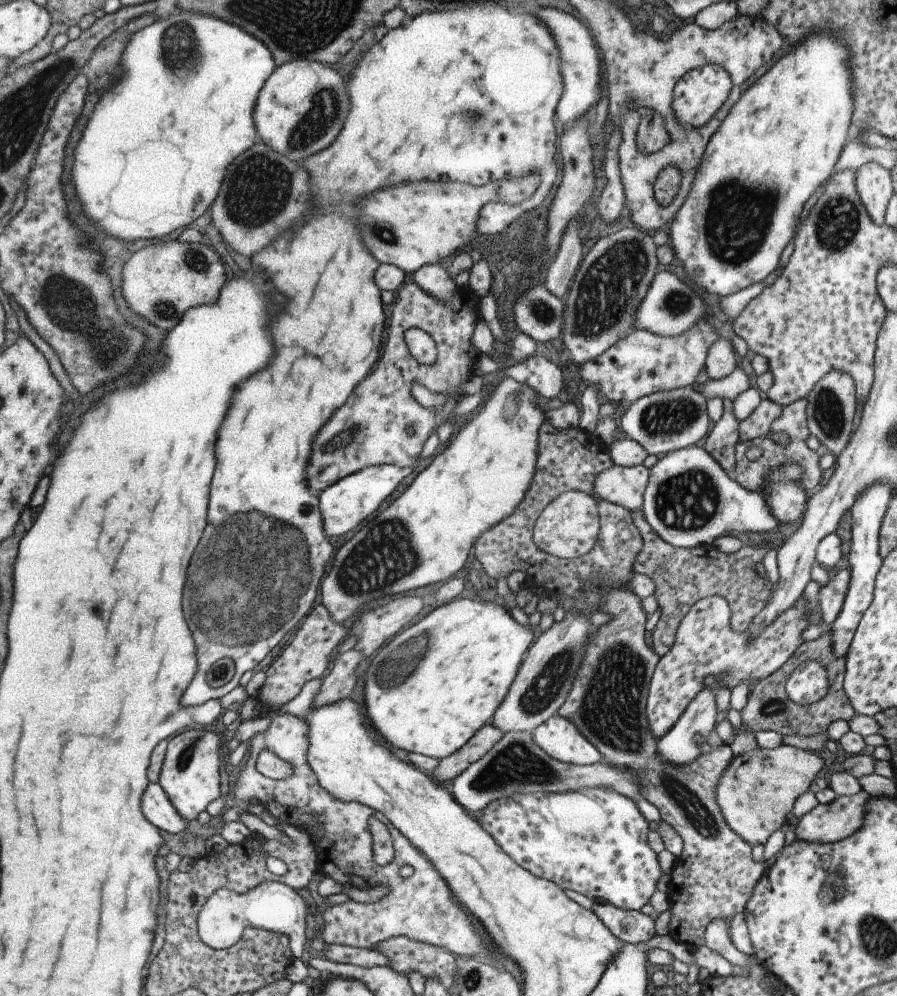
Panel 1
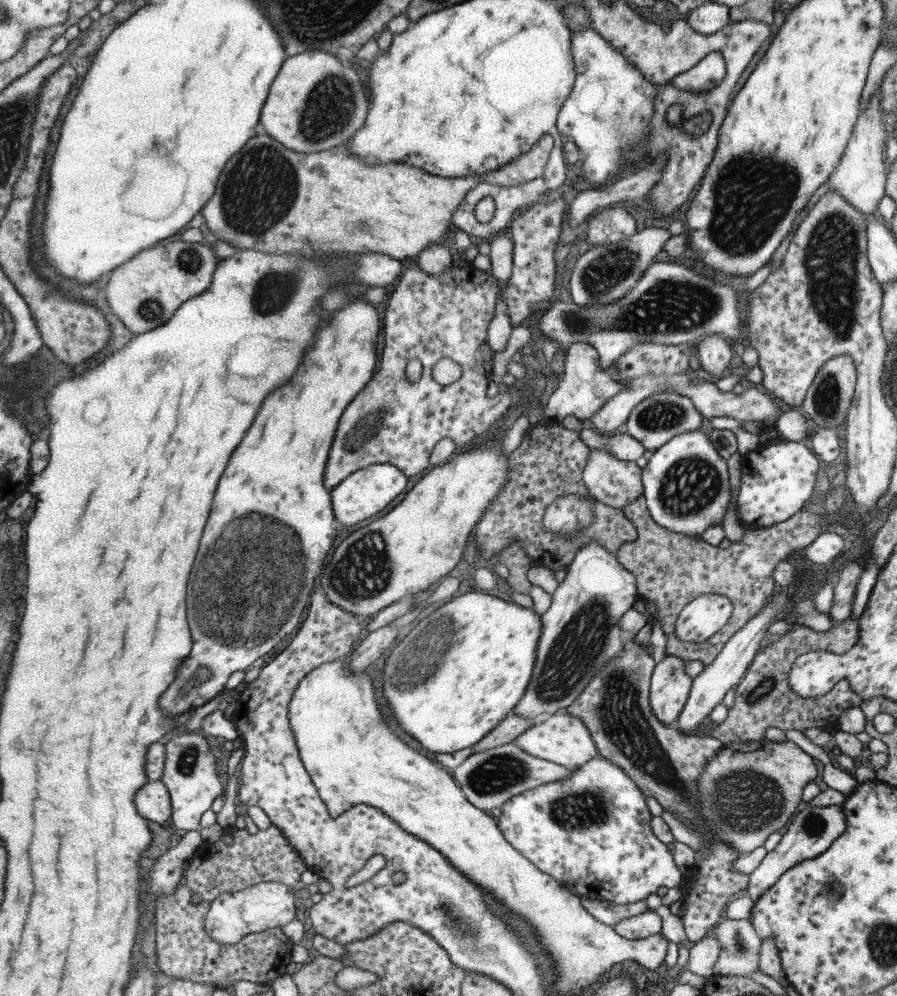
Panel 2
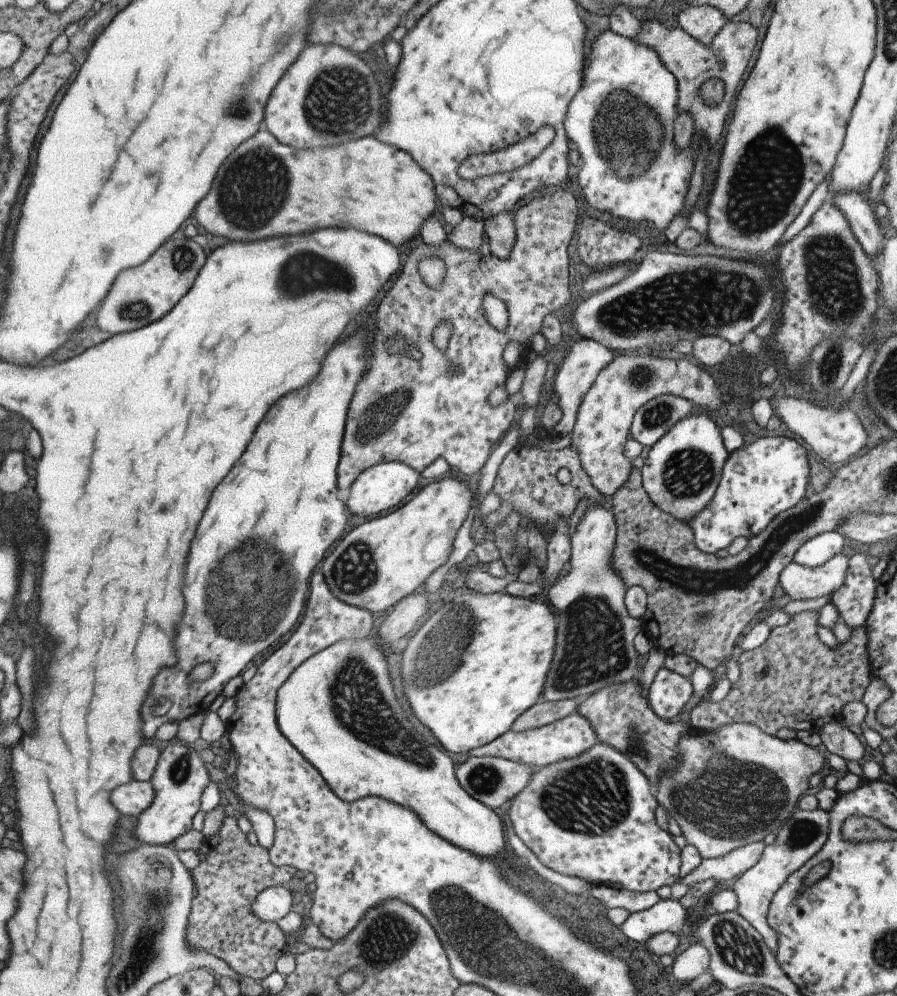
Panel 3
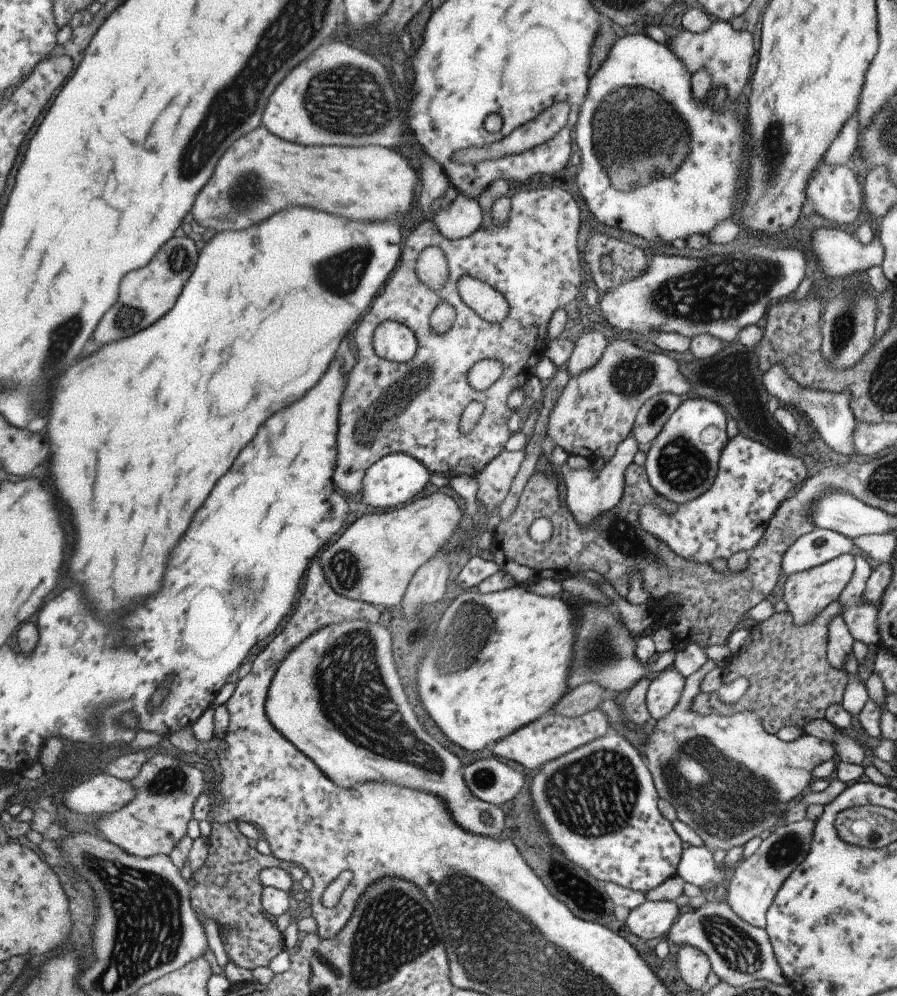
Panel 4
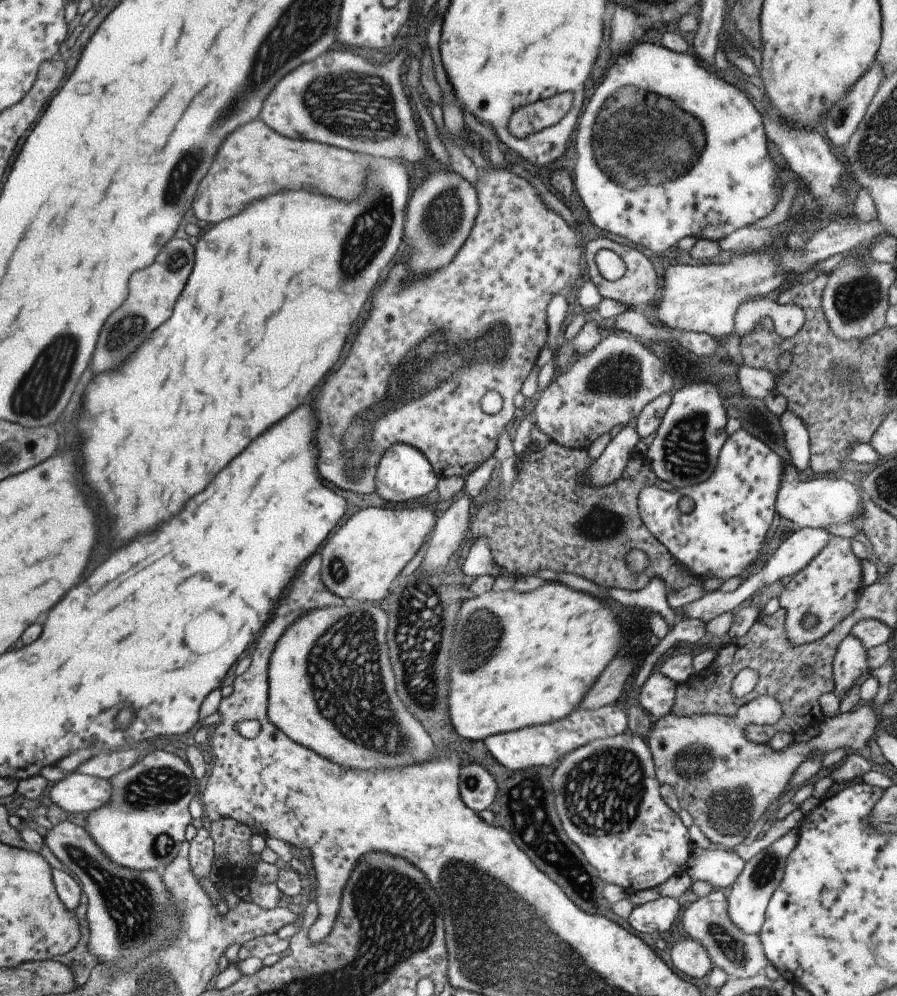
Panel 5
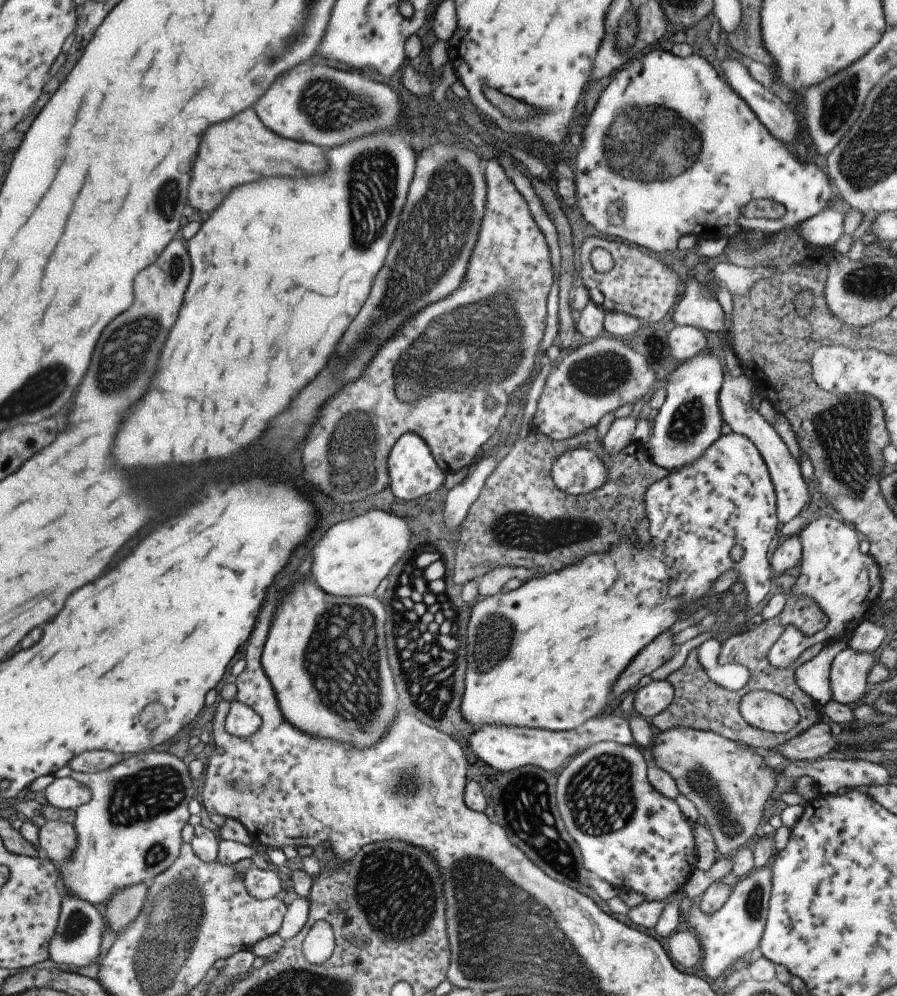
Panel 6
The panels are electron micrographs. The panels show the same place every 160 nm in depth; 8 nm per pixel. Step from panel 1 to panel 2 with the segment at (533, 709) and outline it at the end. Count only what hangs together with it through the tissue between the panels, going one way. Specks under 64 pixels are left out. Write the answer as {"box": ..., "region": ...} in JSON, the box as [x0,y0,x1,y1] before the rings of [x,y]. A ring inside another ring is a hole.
{"box":[511,541,639,721],"region":[[[589,541],[576,551],[573,560],[568,564],[563,582],[551,595],[551,604],[541,615],[542,630],[536,644],[534,670],[521,698],[515,703],[511,714],[525,720],[537,721],[550,717],[566,709],[577,698],[583,687],[590,682],[596,672],[605,663],[614,659],[622,644],[633,638],[633,634],[621,631],[617,625],[618,618],[631,608],[633,601],[639,598],[635,577],[625,570],[615,556],[611,556],[601,545]]]}

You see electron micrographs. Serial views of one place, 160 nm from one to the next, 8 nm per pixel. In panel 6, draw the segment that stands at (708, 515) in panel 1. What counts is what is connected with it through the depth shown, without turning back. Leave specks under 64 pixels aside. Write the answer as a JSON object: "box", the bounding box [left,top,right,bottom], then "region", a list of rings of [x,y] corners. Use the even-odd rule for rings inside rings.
{"box":[645,351,723,473],"region":[[[705,351],[681,362],[673,372],[669,373],[666,383],[662,384],[666,395],[650,425],[650,437],[645,446],[652,464],[656,464],[669,473],[676,471],[696,461],[706,451],[706,448],[723,436],[720,431],[723,422],[718,409],[718,394],[722,386],[721,380],[723,380],[721,372],[723,370],[721,370],[716,356]]]}

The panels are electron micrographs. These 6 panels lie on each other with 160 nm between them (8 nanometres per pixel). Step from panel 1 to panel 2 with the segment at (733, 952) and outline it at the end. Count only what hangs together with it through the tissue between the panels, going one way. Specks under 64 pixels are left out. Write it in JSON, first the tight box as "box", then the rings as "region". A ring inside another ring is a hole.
{"box":[686,933,720,980],"region":[[[709,933],[699,942],[690,946],[686,968],[689,972],[693,972],[693,974],[697,974],[706,980],[713,974],[714,964],[720,952],[719,941],[712,933]]]}

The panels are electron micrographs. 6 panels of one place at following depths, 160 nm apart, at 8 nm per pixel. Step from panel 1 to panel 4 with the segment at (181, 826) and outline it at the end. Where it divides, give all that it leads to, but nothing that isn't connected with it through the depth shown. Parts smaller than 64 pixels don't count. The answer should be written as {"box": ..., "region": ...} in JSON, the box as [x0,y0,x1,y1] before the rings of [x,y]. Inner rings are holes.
{"box":[65,774,137,814],"region":[[[105,774],[81,782],[65,794],[65,804],[81,814],[107,814],[117,812],[137,796],[131,781]]]}

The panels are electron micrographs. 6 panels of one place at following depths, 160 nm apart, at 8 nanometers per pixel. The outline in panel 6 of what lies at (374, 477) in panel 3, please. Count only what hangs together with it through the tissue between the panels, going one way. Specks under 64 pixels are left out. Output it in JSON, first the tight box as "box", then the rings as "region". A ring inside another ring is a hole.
{"box":[386,433,445,501],"region":[[[403,433],[390,448],[386,458],[388,486],[395,498],[411,501],[423,494],[433,492],[444,482],[445,473],[433,460],[430,450],[423,439],[415,433]]]}

